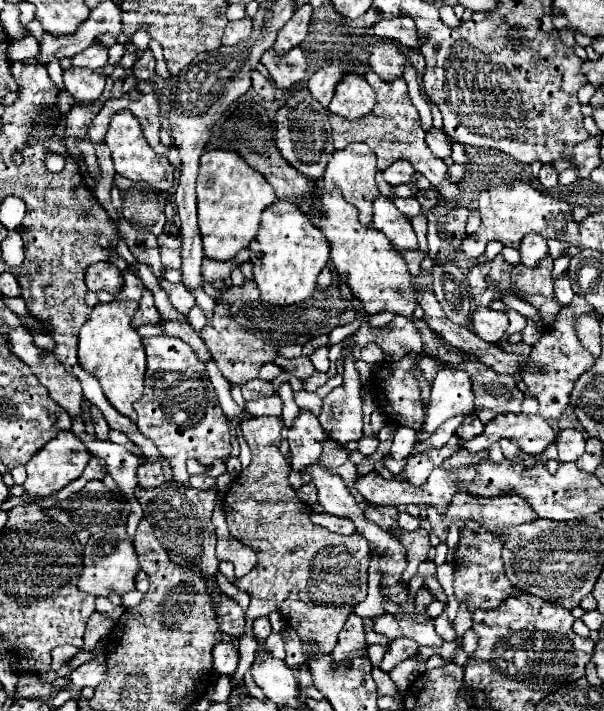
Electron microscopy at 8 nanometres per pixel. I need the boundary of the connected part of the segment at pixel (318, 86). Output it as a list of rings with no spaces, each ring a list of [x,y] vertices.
[[[324,64],[310,76],[308,90],[326,108],[334,96],[334,88],[342,80],[342,76],[344,76],[344,70],[338,64]]]

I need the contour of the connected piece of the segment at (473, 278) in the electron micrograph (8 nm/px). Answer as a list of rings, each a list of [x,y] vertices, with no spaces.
[[[498,254],[494,260],[486,262],[486,260],[478,260],[474,266],[470,266],[468,270],[468,284],[472,288],[472,296],[474,296],[474,302],[476,306],[490,306],[494,300],[500,300],[502,294],[514,294],[516,290],[524,296],[532,296],[532,294],[542,294],[542,296],[548,296],[552,298],[554,296],[554,280],[552,280],[552,256],[544,256],[538,266],[534,268],[528,268],[524,266],[522,262],[520,264],[508,264],[504,260],[502,254]]]

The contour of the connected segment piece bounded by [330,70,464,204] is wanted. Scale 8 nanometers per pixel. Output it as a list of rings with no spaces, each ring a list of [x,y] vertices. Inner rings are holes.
[[[368,70],[364,74],[364,78],[370,82],[370,86],[374,88],[376,92],[376,106],[372,108],[372,112],[356,122],[344,122],[342,118],[332,118],[330,116],[330,122],[332,122],[332,130],[334,130],[334,148],[344,148],[346,144],[350,142],[366,142],[372,152],[378,156],[378,170],[386,170],[394,160],[402,158],[402,160],[408,160],[416,172],[424,174],[432,186],[436,184],[442,184],[444,182],[444,192],[440,192],[446,200],[450,202],[460,202],[462,200],[462,188],[458,182],[454,182],[448,174],[448,166],[436,158],[426,142],[424,142],[424,136],[426,132],[422,130],[420,126],[420,116],[418,116],[418,110],[414,108],[410,96],[408,96],[408,88],[406,88],[406,82],[404,80],[396,80],[396,82],[384,82],[378,74],[374,74],[372,70]]]

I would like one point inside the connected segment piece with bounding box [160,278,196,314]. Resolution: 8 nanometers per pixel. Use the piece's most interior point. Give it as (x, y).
(181, 300)

